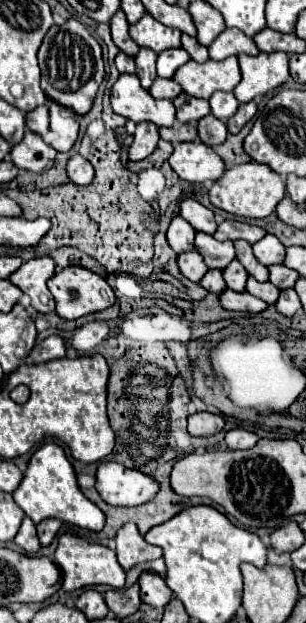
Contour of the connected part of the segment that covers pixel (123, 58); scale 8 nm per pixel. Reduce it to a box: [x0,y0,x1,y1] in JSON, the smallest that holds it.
[116,53,136,73]

